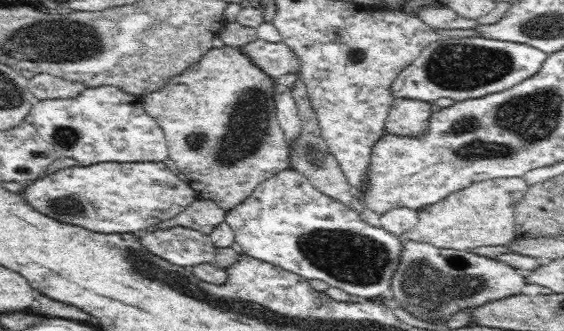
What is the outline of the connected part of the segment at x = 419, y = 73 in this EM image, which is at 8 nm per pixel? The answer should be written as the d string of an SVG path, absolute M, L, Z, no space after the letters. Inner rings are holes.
M441 38L427 45L411 65L393 80L391 95L431 103L439 98L455 101L506 91L531 78L543 67L548 54L529 44L487 38Z

